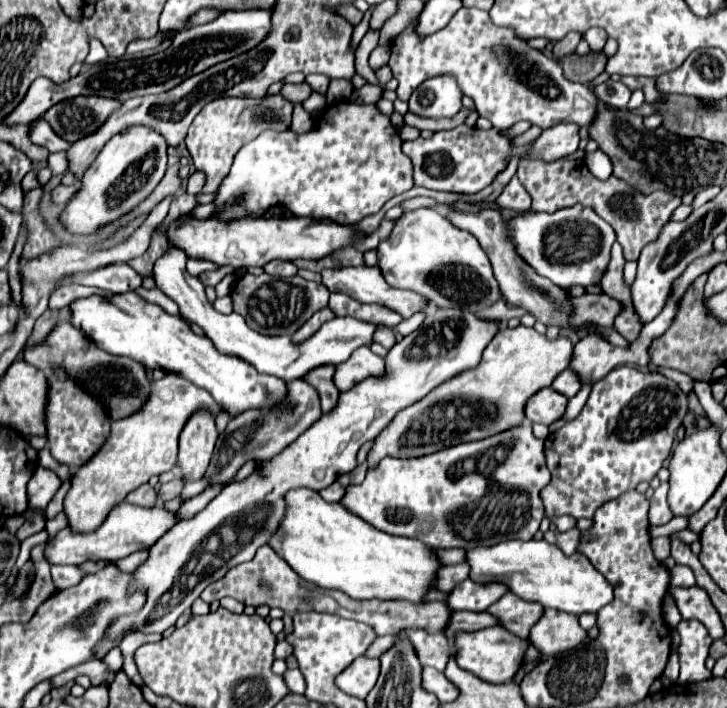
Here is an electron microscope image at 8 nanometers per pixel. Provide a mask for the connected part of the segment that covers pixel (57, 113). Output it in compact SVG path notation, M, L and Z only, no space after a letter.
M76 96L52 106L44 114L44 120L60 138L74 144L76 140L94 134L120 106L120 100L104 96Z

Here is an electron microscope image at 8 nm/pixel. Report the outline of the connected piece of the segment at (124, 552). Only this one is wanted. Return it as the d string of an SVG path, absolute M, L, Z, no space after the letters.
M130 502L116 504L100 528L94 532L72 532L70 528L60 530L46 546L44 556L48 564L82 564L86 560L110 560L116 562L124 556L130 556L132 552L140 552L144 548L150 548L160 536L164 536L174 524L178 522L178 512L166 510L162 504L156 504L152 508L134 506Z

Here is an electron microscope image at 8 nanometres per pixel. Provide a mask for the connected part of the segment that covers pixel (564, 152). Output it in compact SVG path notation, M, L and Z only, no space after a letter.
M556 124L542 132L542 136L532 144L530 154L524 158L536 158L544 162L556 162L578 150L578 124Z

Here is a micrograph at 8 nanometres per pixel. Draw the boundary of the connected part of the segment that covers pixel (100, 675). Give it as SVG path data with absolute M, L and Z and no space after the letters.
M88 660L88 662L80 664L78 670L80 670L80 676L88 676L94 686L112 684L112 680L116 676L112 670L108 670L108 666L102 660Z

